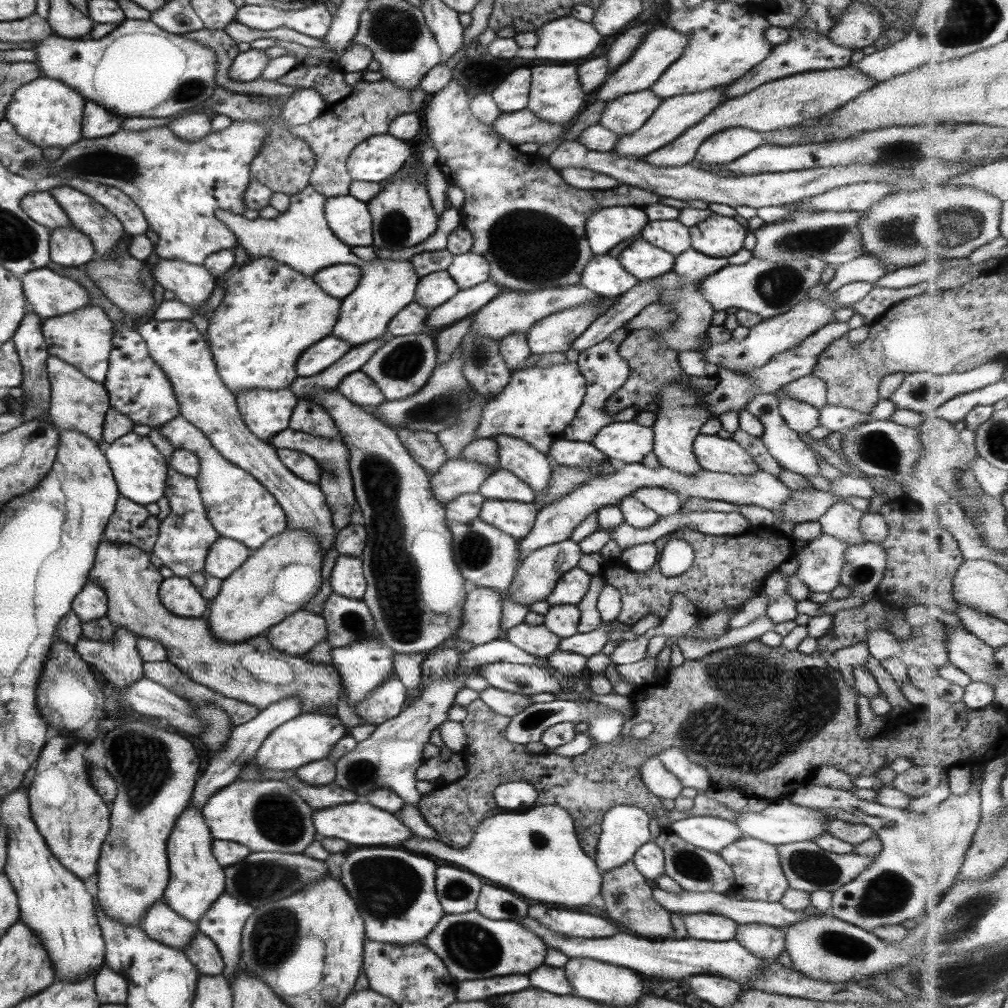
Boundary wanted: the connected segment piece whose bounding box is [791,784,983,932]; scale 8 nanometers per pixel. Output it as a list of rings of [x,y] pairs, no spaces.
[[[803,785],[791,795],[792,802],[804,806],[814,807],[825,811],[827,807],[838,807],[849,814],[854,814],[860,821],[870,826],[878,838],[882,841],[882,850],[868,865],[866,870],[860,873],[854,880],[847,882],[844,886],[833,892],[833,900],[828,914],[848,922],[862,930],[872,932],[874,928],[888,924],[900,925],[900,922],[914,923],[930,904],[938,907],[946,892],[952,889],[959,880],[962,867],[966,862],[967,854],[972,848],[977,832],[980,829],[982,819],[982,798],[980,791],[972,786],[967,793],[954,793],[940,810],[930,810],[922,815],[914,815],[905,809],[890,808],[876,801],[867,801],[854,796],[849,790],[828,789],[826,786]]]

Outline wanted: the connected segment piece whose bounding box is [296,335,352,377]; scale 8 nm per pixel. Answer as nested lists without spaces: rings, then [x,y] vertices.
[[[326,336],[300,355],[300,359],[296,361],[296,372],[301,377],[314,376],[331,367],[351,348],[350,344],[334,336]]]

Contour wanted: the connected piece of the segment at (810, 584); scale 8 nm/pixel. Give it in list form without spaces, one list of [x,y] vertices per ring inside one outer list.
[[[822,533],[806,547],[795,551],[798,556],[798,577],[811,592],[831,592],[840,585],[840,572],[846,562],[848,543]]]

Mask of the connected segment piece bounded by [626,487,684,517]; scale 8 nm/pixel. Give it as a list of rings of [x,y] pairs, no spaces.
[[[642,487],[634,490],[630,496],[640,501],[643,505],[651,508],[659,514],[660,517],[675,515],[680,512],[684,499],[680,495],[676,495],[668,488],[648,488]]]

